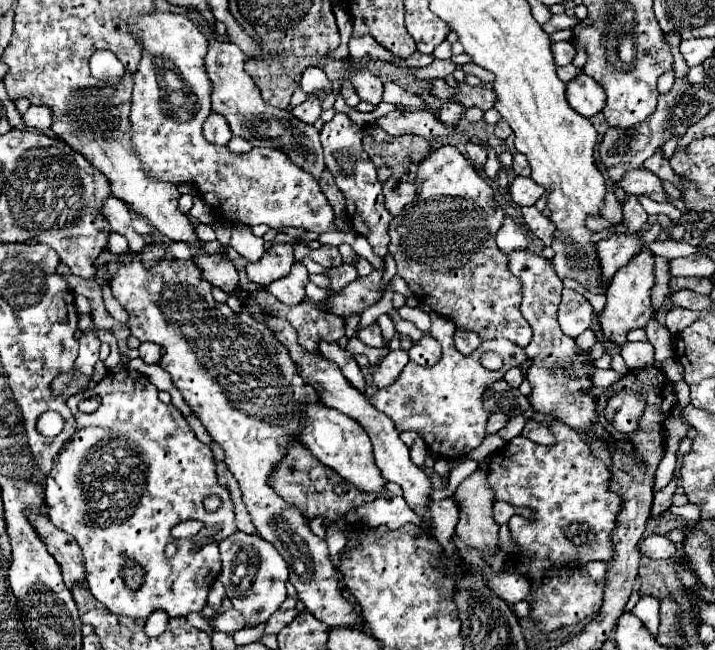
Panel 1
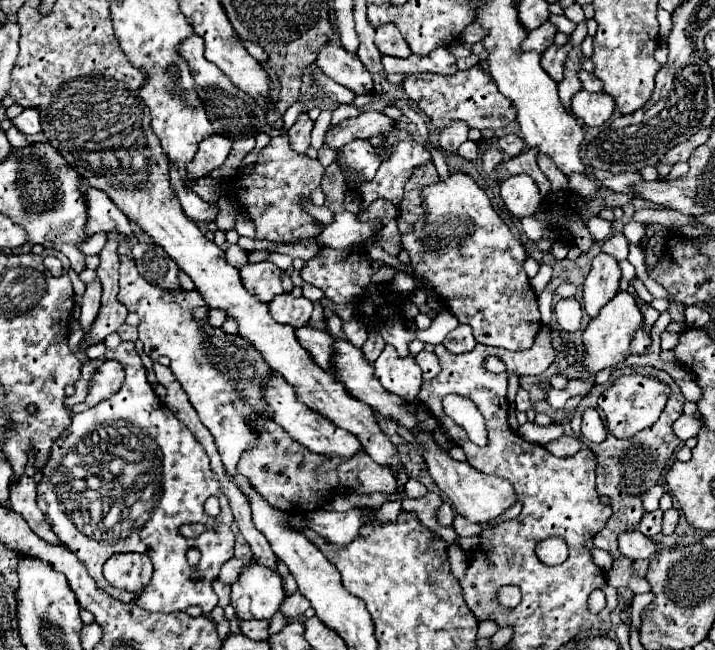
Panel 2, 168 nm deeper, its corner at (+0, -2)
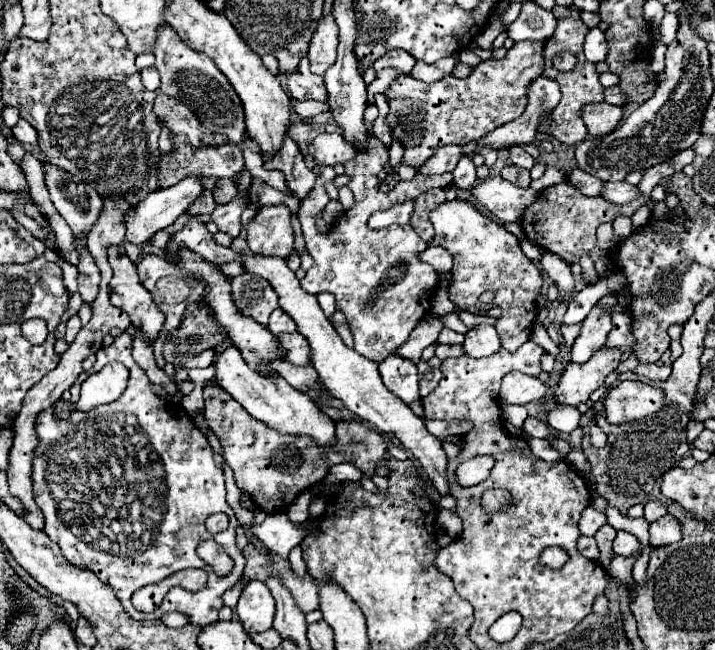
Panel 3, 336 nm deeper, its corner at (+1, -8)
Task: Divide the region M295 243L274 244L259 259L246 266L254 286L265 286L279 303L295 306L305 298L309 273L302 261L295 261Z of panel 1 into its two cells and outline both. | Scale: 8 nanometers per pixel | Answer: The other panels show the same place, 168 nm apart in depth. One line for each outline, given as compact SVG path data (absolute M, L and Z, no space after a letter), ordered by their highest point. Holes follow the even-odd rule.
M295 243L274 244L259 259L246 266L248 278L254 286L269 286L271 282L285 277L295 262Z
M295 261L290 272L278 281L271 282L267 289L279 303L295 306L305 298L304 290L308 282L308 269L302 264L302 261Z

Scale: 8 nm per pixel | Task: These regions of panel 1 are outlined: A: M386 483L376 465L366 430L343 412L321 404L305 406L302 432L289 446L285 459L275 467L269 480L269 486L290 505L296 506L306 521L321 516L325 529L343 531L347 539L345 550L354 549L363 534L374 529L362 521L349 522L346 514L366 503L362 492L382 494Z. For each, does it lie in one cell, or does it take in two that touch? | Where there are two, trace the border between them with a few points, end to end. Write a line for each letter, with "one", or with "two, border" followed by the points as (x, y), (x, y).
A: two, border (297, 440), (324, 465), (328, 465), (339, 473), (361, 492)

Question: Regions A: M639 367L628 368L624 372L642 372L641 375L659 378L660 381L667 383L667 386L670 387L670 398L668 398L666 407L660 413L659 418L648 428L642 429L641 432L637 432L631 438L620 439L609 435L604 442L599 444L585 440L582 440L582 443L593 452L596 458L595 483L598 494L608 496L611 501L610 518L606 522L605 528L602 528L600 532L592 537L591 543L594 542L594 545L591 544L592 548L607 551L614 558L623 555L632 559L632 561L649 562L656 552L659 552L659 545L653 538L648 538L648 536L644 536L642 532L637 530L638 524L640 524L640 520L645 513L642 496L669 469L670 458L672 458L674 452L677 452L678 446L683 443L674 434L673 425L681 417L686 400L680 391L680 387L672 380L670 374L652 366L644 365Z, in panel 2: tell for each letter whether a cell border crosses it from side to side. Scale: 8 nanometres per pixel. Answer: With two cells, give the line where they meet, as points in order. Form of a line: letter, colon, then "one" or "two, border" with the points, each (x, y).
A: two, border (636, 529), (626, 529), (617, 537), (617, 548), (621, 554)

